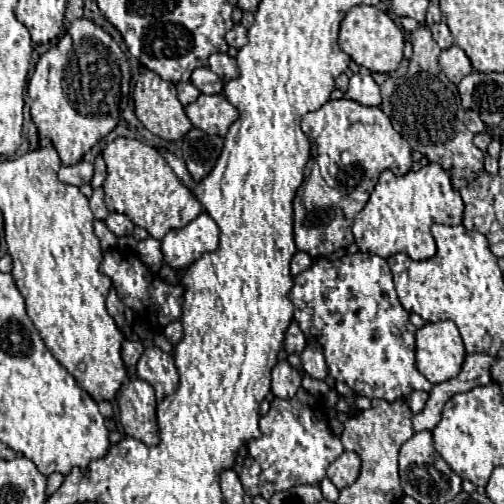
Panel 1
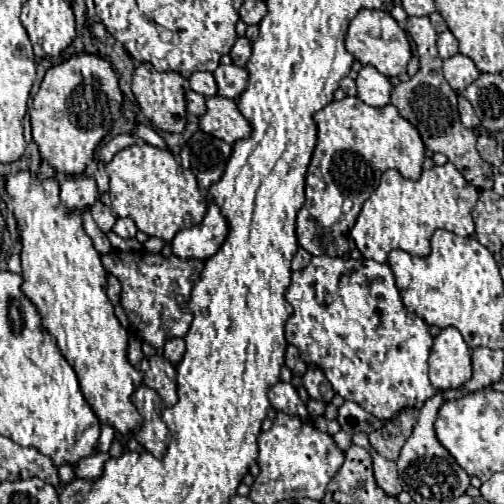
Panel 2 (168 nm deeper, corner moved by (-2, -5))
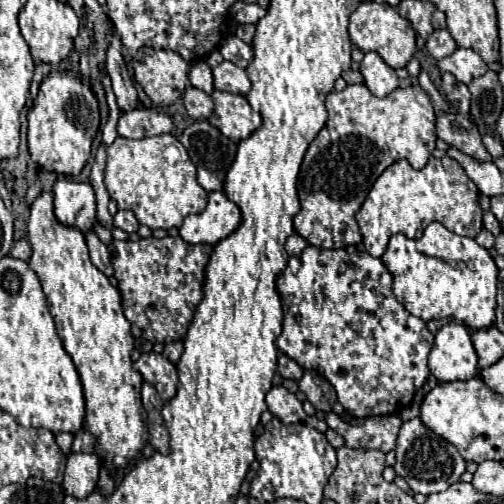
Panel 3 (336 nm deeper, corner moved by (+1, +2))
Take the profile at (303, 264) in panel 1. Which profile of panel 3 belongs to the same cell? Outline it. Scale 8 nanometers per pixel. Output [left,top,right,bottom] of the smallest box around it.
[285,233,307,257]

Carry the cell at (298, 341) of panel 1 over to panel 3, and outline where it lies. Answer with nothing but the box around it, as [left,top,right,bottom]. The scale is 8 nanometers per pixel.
[279,353,303,381]

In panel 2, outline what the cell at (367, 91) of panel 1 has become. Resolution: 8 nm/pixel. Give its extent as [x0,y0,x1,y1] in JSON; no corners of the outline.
[356,66,392,108]

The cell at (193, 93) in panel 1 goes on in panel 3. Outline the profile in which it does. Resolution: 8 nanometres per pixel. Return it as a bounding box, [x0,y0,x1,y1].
[183,87,213,119]

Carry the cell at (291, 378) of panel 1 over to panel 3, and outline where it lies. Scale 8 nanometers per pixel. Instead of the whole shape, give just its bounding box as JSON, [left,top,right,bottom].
[267,385,305,423]

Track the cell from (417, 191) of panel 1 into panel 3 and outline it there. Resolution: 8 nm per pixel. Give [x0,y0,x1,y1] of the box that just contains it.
[355,155,483,257]

